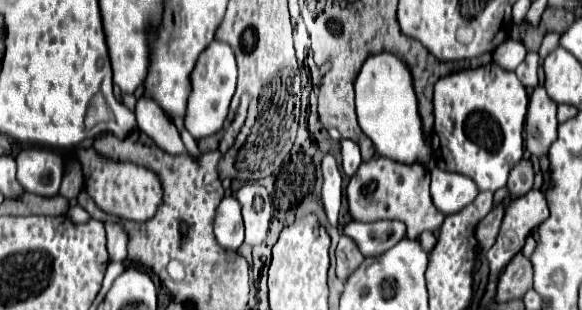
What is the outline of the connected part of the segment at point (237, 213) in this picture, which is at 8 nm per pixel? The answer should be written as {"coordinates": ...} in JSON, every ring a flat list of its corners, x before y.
{"coordinates":[[227,195,217,207,215,217,215,237,223,249,237,251,243,243,243,219,239,201,233,195]]}

